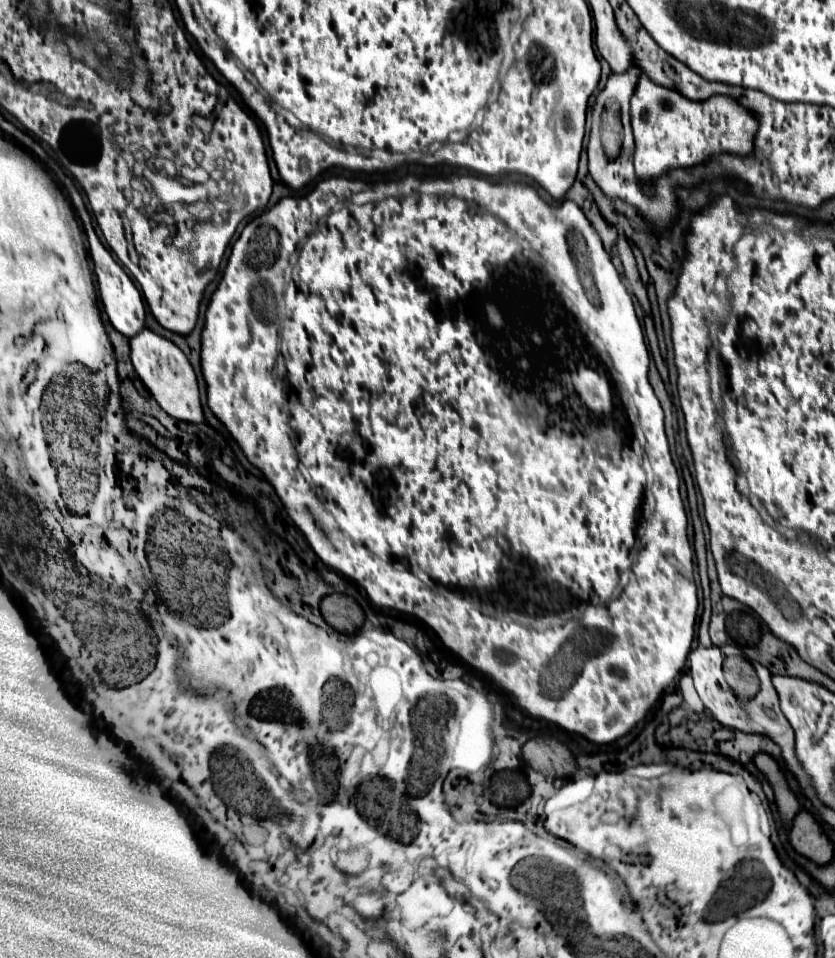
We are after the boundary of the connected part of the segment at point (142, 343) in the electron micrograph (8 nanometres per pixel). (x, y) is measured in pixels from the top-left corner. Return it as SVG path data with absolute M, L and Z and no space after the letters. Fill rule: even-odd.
M142 331L140 335L130 339L130 357L132 357L132 365L136 369L137 375L148 391L152 393L152 397L158 401L158 405L172 417L180 419L180 421L190 421L190 423L204 423L204 409L200 403L200 389L198 389L198 379L194 372L188 357L184 355L184 351L180 351L172 341L148 331Z

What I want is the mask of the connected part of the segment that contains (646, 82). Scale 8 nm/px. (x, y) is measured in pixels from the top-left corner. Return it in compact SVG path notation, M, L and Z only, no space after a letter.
M646 73L640 75L630 99L630 121L636 141L636 179L648 197L654 195L654 183L670 171L704 165L722 153L738 157L754 155L754 139L760 127L756 113L742 107L730 95L712 95L706 101L692 101L676 89L654 83Z

